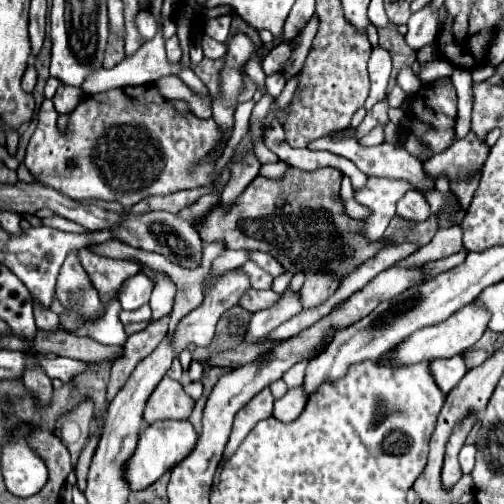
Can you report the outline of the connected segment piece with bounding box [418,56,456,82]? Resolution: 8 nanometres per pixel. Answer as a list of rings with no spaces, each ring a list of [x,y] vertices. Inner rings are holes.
[[[442,56],[440,60],[434,60],[432,64],[422,66],[418,78],[420,78],[422,82],[430,82],[430,80],[440,78],[440,76],[452,76],[454,70],[456,70],[456,66],[454,66],[450,60],[446,60],[446,58]]]

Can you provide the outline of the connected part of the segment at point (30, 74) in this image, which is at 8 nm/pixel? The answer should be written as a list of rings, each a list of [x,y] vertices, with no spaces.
[[[30,62],[28,68],[26,68],[26,72],[24,72],[24,76],[22,76],[22,88],[24,88],[26,92],[32,92],[34,84],[36,84],[36,68],[34,68],[34,64]]]

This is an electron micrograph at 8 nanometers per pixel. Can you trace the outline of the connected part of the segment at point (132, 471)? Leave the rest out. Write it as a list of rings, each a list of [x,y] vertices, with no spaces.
[[[158,420],[156,424],[150,424],[140,434],[138,448],[126,468],[130,490],[140,490],[156,482],[164,472],[172,470],[174,464],[180,464],[184,456],[188,456],[188,452],[194,450],[196,442],[198,442],[198,434],[188,420]]]

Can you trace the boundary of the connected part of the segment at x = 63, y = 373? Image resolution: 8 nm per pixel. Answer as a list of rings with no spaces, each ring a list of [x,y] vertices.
[[[38,356],[36,358],[38,366],[50,376],[50,378],[60,378],[62,382],[68,382],[72,380],[72,376],[84,372],[86,368],[80,368],[80,362],[78,360],[72,360],[72,358],[46,358],[46,356]]]

